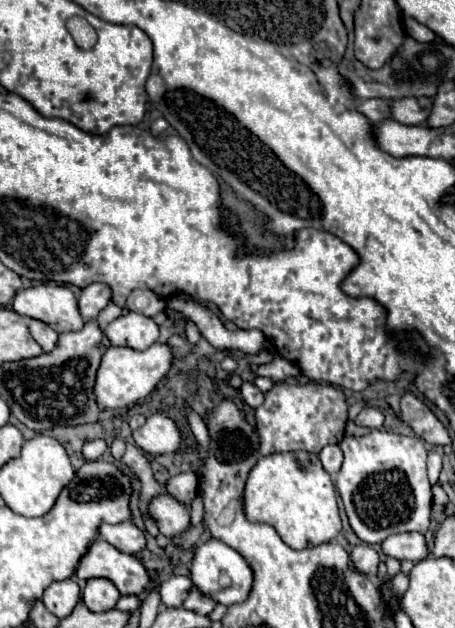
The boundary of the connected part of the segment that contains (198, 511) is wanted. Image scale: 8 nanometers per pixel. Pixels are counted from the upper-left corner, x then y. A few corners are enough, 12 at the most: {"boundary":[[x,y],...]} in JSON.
{"boundary":[[200,490],[192,502],[192,526],[202,522],[204,506]]}

